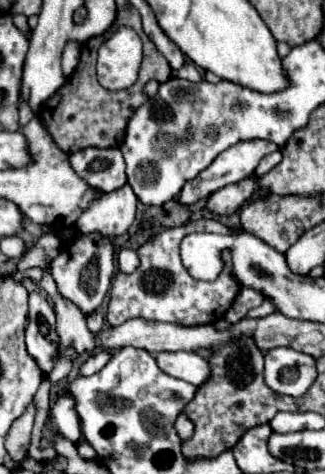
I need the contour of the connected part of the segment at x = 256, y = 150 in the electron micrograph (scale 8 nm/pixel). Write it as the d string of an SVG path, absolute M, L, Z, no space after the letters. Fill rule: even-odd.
M264 139L240 141L240 143L232 145L232 147L228 147L226 151L222 151L222 153L212 161L210 167L206 167L204 171L200 171L194 179L190 179L190 181L182 187L178 201L188 207L188 205L192 205L192 203L196 203L196 201L200 201L200 199L210 197L214 191L218 191L218 189L222 189L222 187L226 187L226 185L238 183L238 181L242 181L242 179L254 175L254 169L256 169L256 165L258 165L258 161L260 161L264 155L268 155L268 153L272 153L272 151L278 151L278 149L280 149L280 147L278 147L274 141L264 141Z

